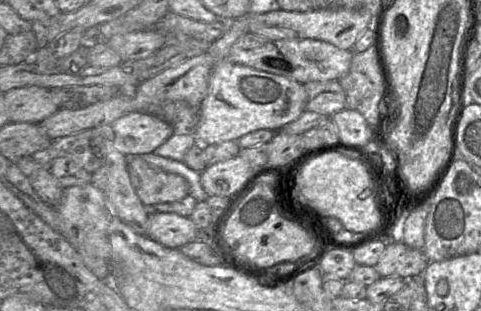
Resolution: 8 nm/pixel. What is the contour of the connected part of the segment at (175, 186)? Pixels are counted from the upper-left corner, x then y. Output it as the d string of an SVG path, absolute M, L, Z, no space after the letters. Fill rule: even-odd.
M140 156L129 160L128 172L132 186L145 206L173 203L189 194L189 184L182 176L163 171Z

